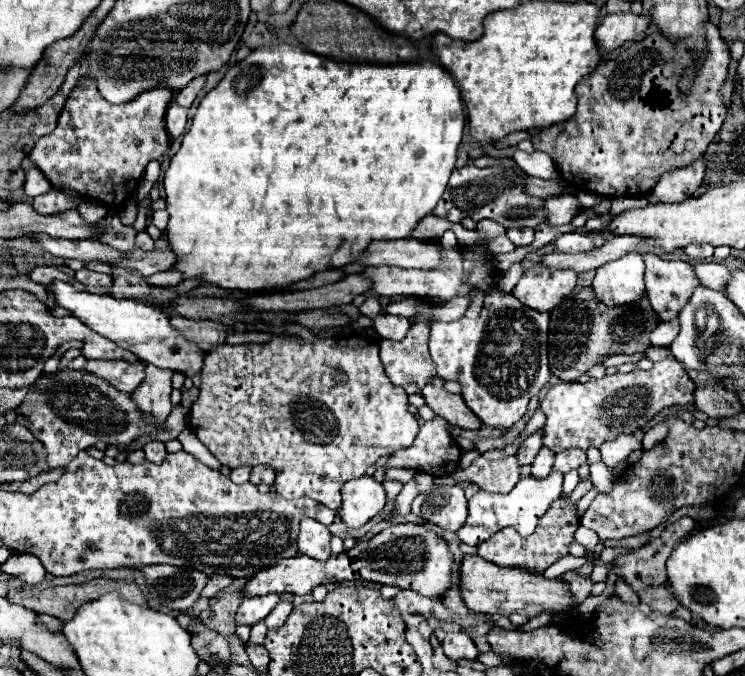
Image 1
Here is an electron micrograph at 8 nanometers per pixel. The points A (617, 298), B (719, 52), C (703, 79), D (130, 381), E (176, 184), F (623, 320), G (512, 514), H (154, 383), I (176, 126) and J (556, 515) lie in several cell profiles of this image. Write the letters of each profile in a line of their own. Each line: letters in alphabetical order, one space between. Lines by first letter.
A
B C
D
E
F
G
H
I
J

